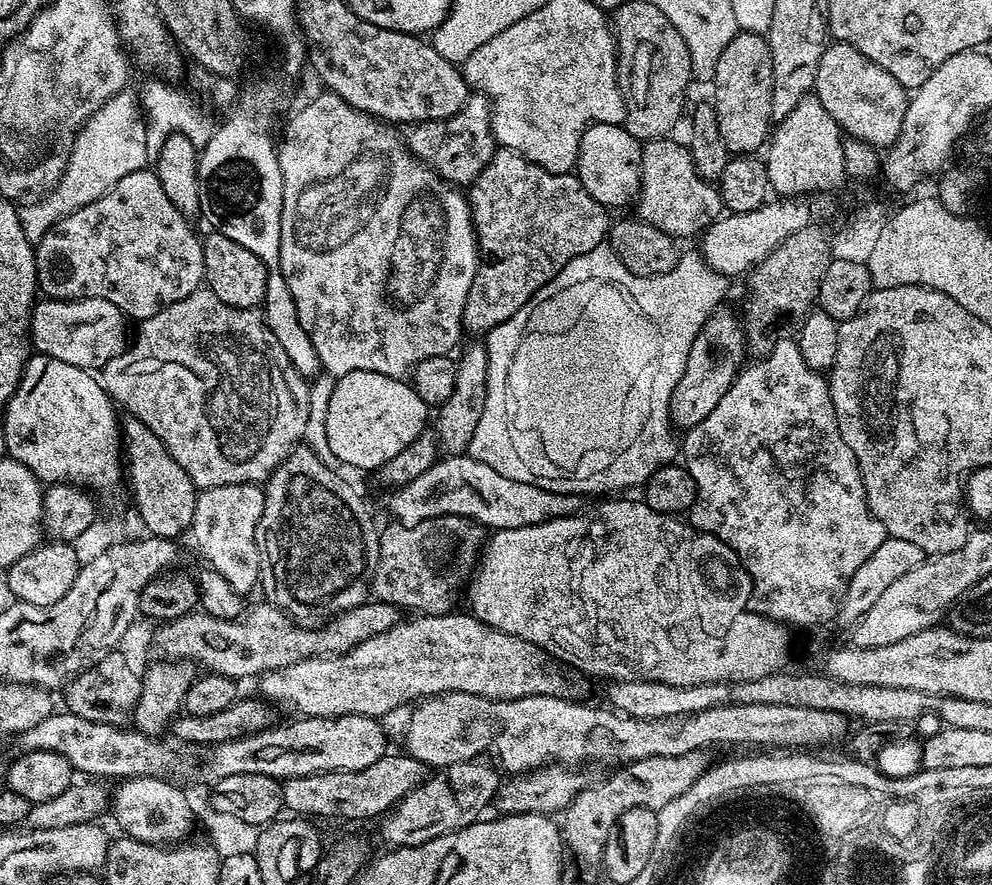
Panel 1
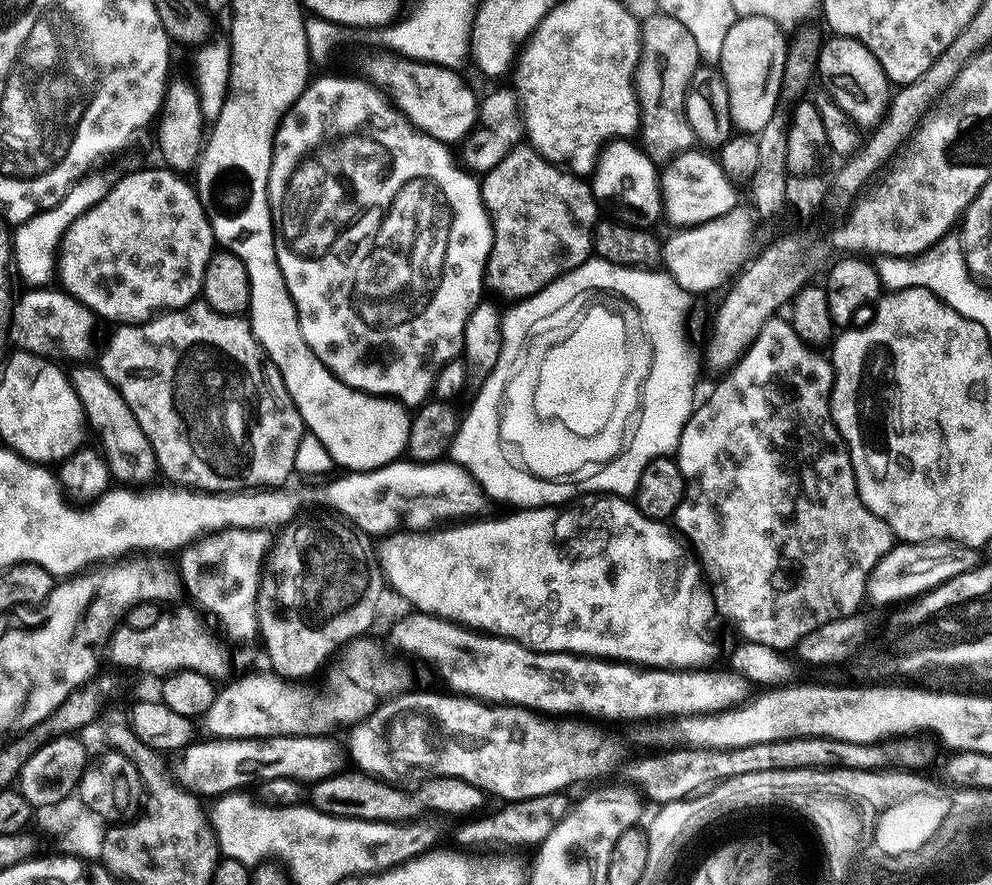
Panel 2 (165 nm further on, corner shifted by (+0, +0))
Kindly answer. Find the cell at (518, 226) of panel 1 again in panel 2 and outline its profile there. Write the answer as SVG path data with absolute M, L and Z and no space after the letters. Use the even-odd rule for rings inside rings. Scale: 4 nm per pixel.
M513 148L510 154L506 154L506 158L502 158L502 162L498 162L498 166L483 173L480 193L488 215L492 218L492 253L486 265L486 284L491 291L493 288L504 296L515 298L534 296L547 284L553 284L559 276L585 264L593 255L592 234L601 215L601 205L592 193L591 183L561 165L551 164L535 148Z

